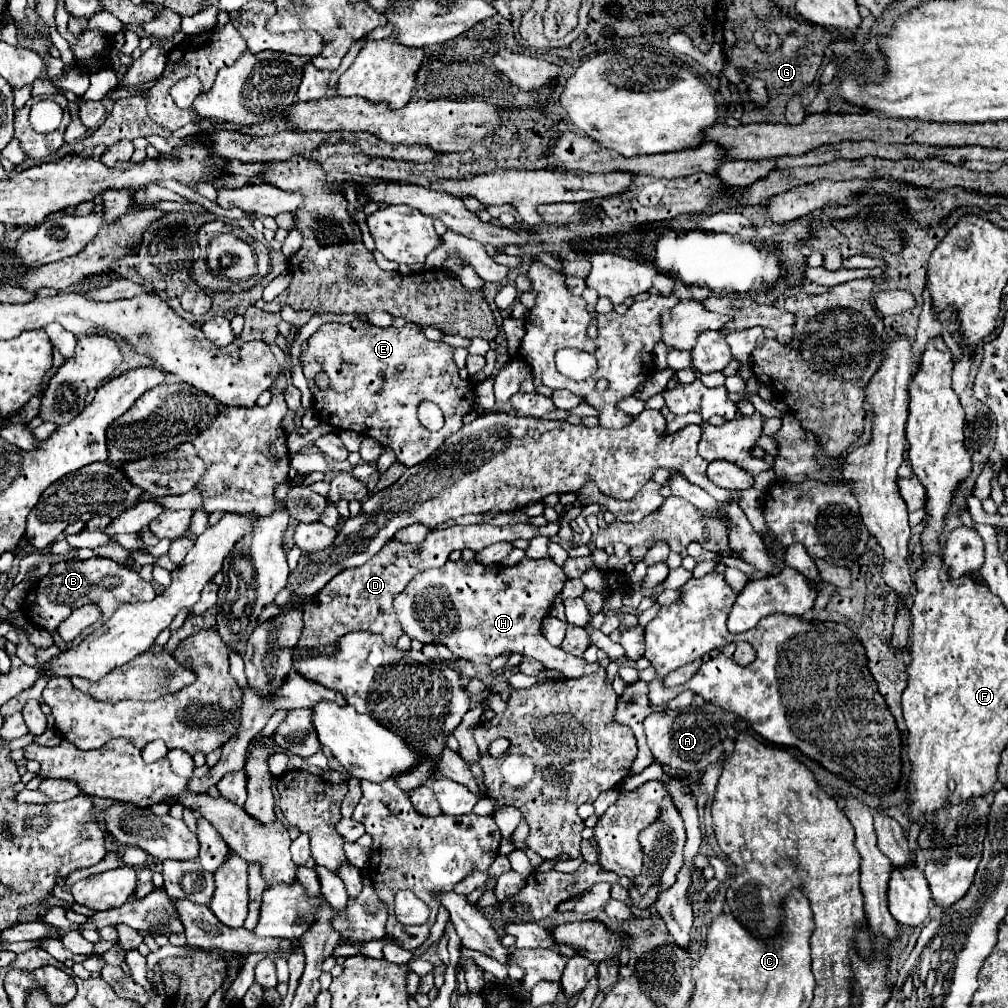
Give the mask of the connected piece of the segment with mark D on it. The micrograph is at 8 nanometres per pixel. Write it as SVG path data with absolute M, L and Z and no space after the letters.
M549 522L545 526L533 526L533 524L515 524L515 526L491 526L491 524L471 524L471 526L451 526L447 530L431 530L431 534L421 544L401 544L401 542L387 542L383 550L373 556L367 564L359 568L349 568L333 576L325 588L303 608L303 632L297 642L301 648L309 646L327 646L333 644L337 638L349 634L355 630L381 634L383 640L389 646L395 646L403 630L399 628L399 620L393 610L393 598L423 570L439 568L447 562L449 554L453 550L465 550L471 548L479 552L481 548L487 548L501 540L533 540L535 536L547 536L553 538L559 534L561 524Z

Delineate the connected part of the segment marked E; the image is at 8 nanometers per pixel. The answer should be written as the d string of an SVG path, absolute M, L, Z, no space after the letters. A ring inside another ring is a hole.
M369 322L345 326L323 324L307 340L301 360L313 392L313 408L319 416L335 428L371 436L381 446L393 448L397 460L405 466L415 466L423 462L423 454L435 452L461 428L463 416L469 414L475 404L471 386L457 374L453 348L443 342L427 340L417 324L403 328L377 328ZM319 372L325 372L331 380L327 390L315 386ZM421 400L433 400L443 410L445 426L441 430L429 432L417 420L417 404Z

